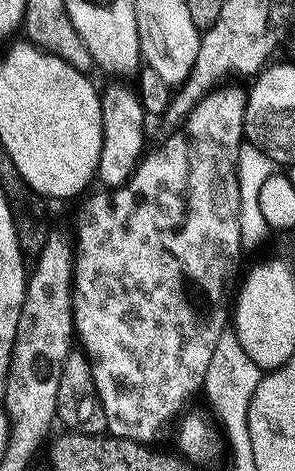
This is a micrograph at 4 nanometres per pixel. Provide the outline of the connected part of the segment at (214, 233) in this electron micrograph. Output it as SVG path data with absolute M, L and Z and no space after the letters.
M223 86L210 95L204 97L198 104L196 110L186 120L184 130L175 131L156 152L151 151L149 155L143 159L138 165L138 171L134 177L130 179L129 185L125 188L119 188L111 191L110 196L94 196L82 208L82 213L78 216L78 232L76 231L76 255L74 258L74 330L76 333L77 343L80 345L81 351L85 352L87 358L92 362L92 370L96 378L96 390L100 394L100 402L104 402L104 414L108 414L108 426L106 432L116 437L118 440L131 440L137 444L150 444L154 439L173 422L187 411L186 403L193 398L194 395L201 393L206 386L206 375L208 374L208 366L212 366L212 354L216 354L216 345L219 344L220 338L228 330L228 325L232 320L232 292L230 296L230 275L234 272L234 263L242 256L244 245L242 243L242 227L240 226L240 214L242 213L242 203L240 202L240 178L238 177L238 163L240 162L240 150L246 140L246 105L248 103L248 92L244 87L230 88L231 86Z

